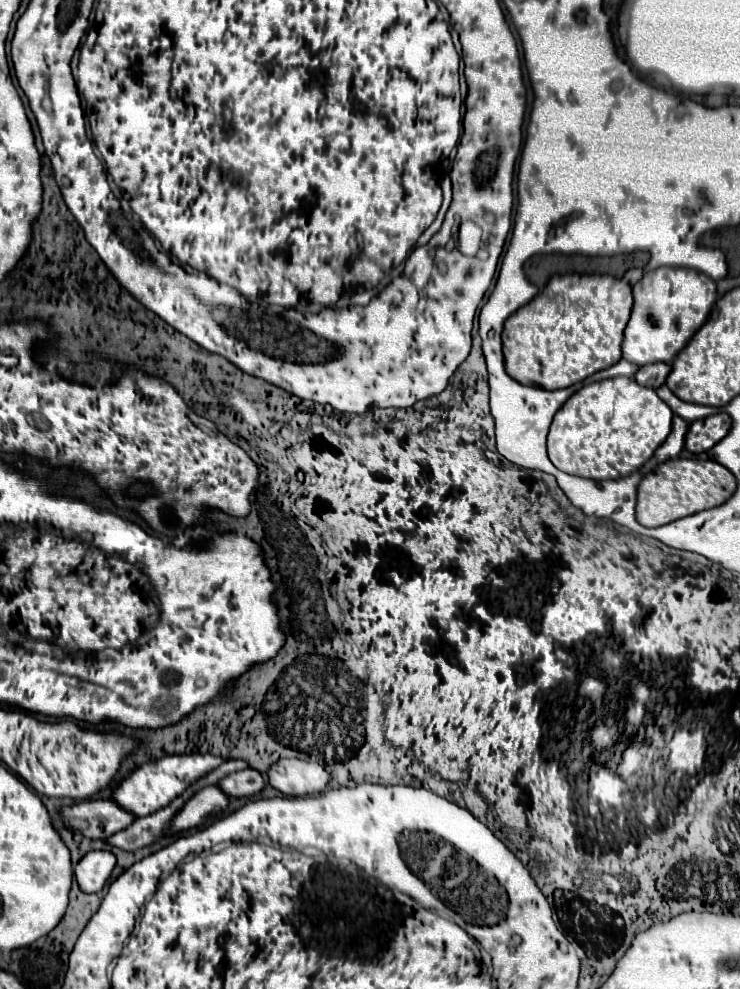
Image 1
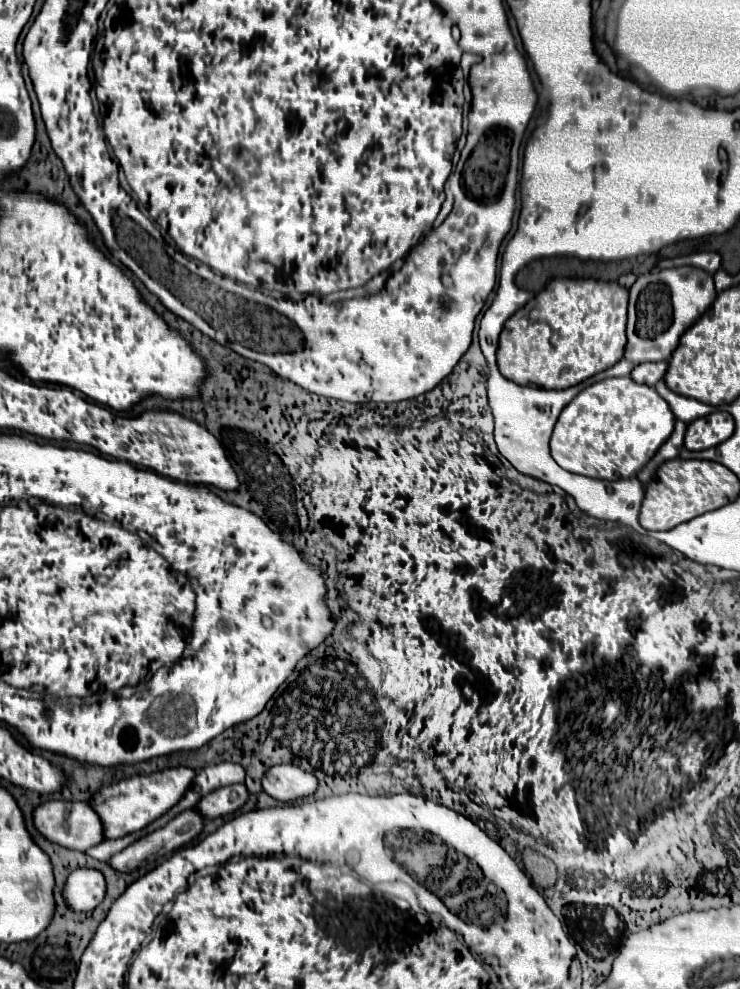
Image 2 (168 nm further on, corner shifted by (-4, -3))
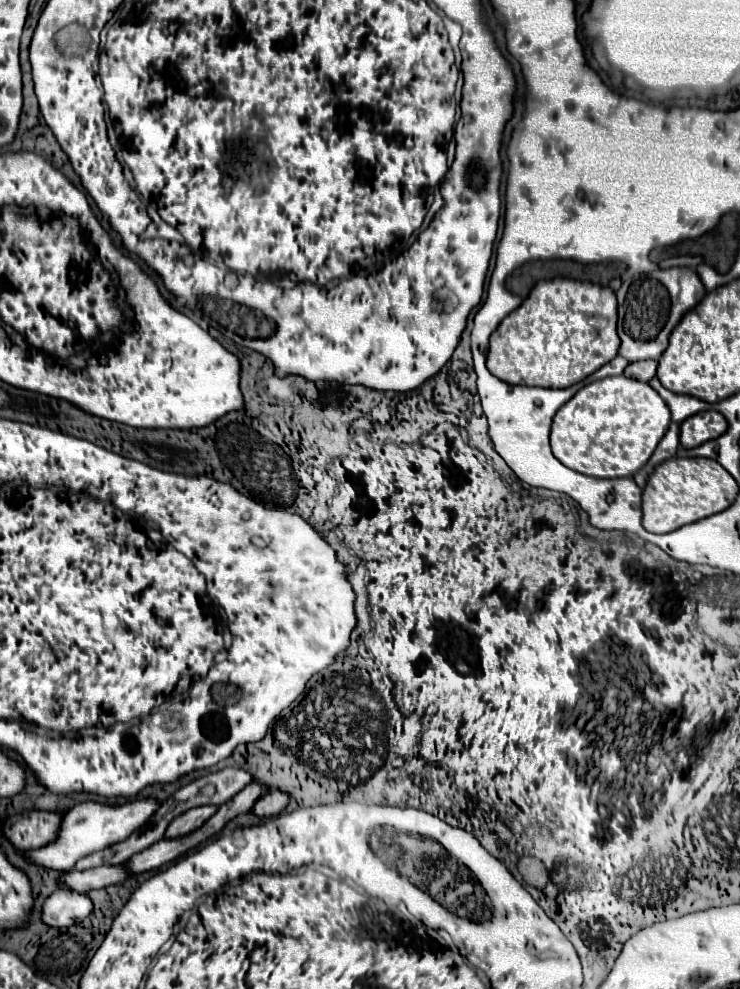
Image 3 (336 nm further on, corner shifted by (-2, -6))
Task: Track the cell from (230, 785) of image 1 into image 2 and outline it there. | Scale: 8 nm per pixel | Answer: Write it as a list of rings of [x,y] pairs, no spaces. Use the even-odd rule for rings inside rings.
[[[236,784],[236,786],[224,786],[220,790],[214,790],[212,794],[204,796],[196,808],[204,818],[210,820],[242,808],[246,800],[248,800],[248,788],[244,784]]]

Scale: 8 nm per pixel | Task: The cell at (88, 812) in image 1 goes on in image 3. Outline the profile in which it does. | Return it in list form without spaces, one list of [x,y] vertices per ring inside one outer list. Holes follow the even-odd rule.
[[[30,811],[6,819],[4,837],[16,849],[38,849],[56,839],[60,815],[48,811]]]

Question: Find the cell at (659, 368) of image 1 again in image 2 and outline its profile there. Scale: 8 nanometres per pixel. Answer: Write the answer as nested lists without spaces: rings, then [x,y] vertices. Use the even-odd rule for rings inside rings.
[[[646,362],[646,364],[638,364],[634,370],[632,370],[632,378],[640,384],[646,384],[646,386],[654,386],[658,380],[664,378],[668,370],[668,364],[666,362]]]

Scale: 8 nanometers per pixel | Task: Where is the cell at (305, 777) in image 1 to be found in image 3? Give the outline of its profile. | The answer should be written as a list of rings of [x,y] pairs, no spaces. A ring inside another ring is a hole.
[[[270,791],[262,799],[258,799],[258,803],[252,807],[252,813],[258,815],[258,817],[274,817],[274,815],[282,813],[286,805],[288,805],[288,795],[286,793]]]

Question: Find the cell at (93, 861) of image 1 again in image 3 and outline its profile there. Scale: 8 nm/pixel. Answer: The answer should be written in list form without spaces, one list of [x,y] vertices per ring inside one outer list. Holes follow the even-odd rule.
[[[56,889],[42,905],[42,921],[50,927],[68,927],[82,921],[92,911],[92,901],[68,889]]]

